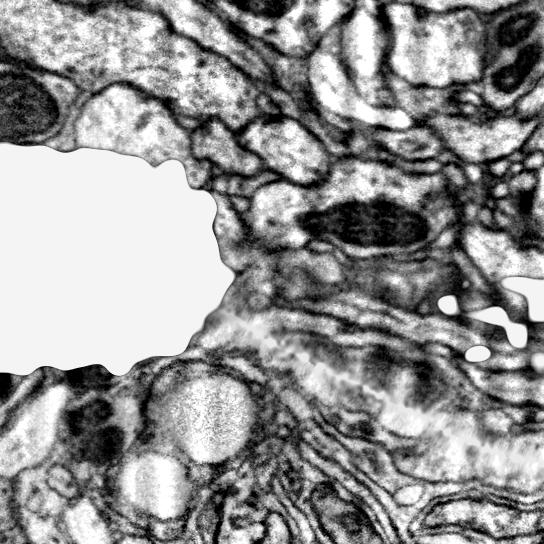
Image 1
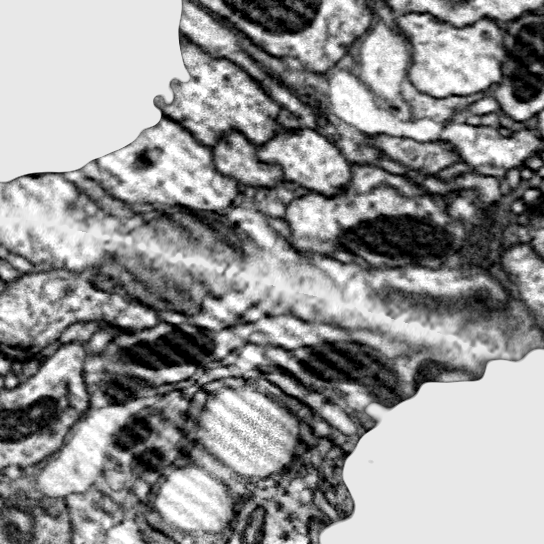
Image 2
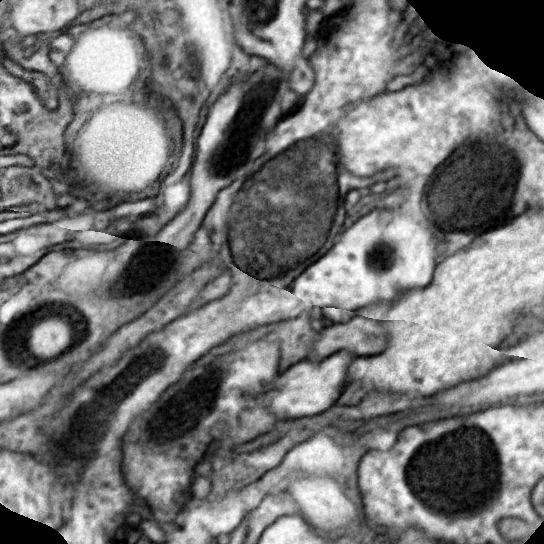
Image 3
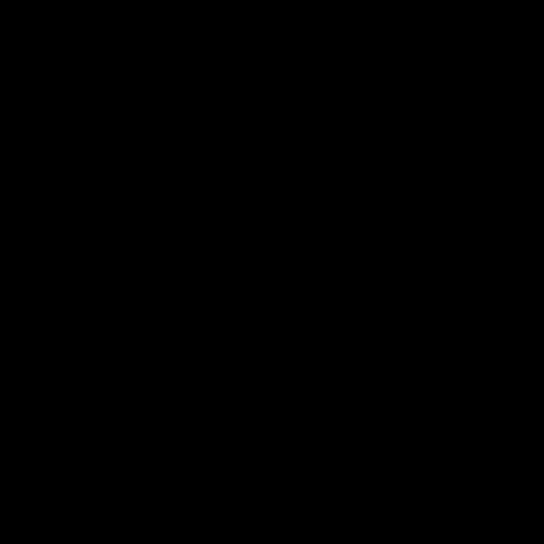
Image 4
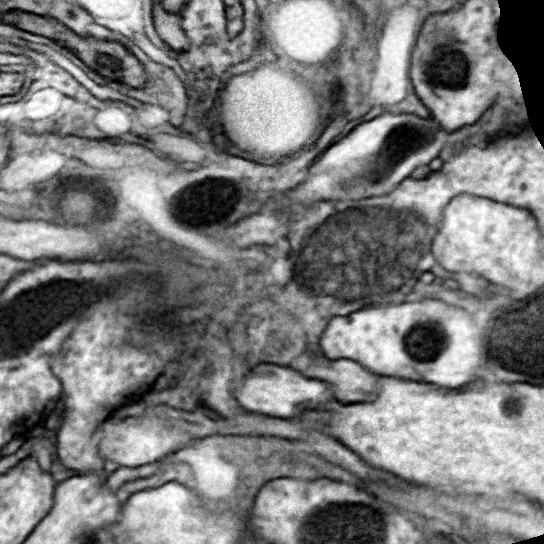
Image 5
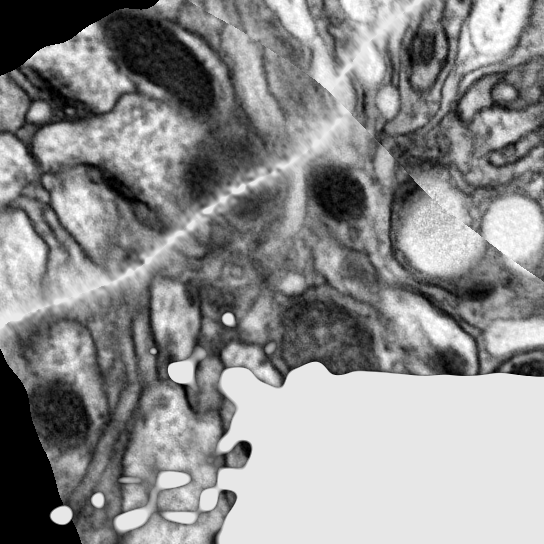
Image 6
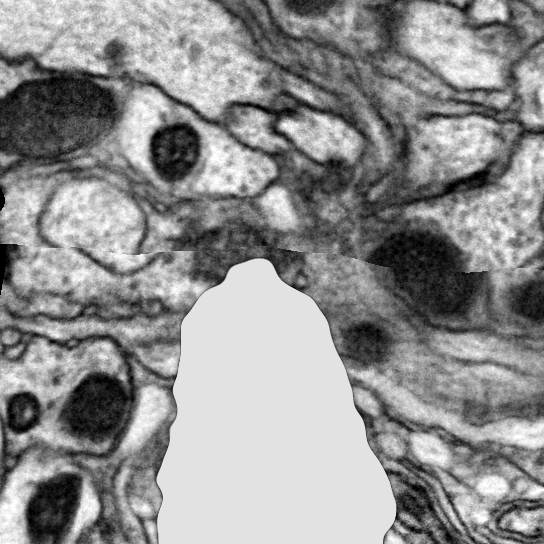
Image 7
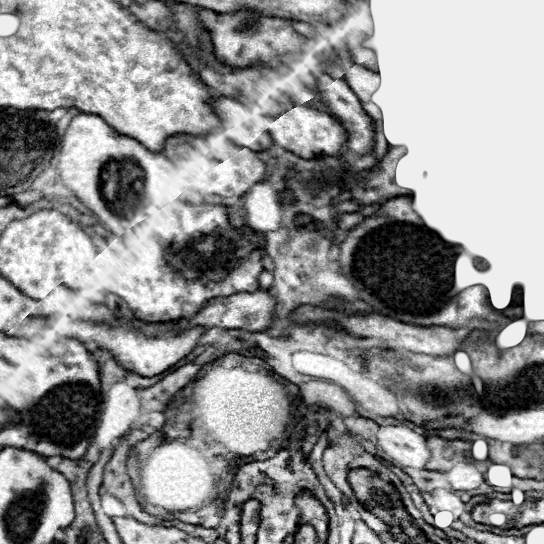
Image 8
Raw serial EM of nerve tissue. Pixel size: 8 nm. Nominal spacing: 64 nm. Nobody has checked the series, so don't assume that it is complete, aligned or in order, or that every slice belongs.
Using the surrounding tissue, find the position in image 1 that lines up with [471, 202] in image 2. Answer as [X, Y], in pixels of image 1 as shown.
[444, 193]

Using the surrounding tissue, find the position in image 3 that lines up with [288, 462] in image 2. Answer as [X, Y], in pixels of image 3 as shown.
[71, 160]

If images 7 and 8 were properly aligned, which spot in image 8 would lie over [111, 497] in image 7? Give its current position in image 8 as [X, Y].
[84, 501]

